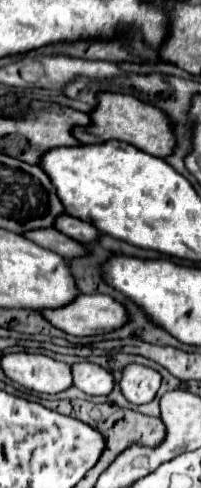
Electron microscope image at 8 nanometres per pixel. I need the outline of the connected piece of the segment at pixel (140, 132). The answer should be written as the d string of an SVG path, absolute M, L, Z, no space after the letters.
M98 92L96 106L90 112L90 124L74 126L72 136L82 144L94 144L102 140L122 140L158 158L168 156L174 148L174 136L170 132L170 120L166 118L166 114L152 104L146 104L130 94L118 94L118 92Z

